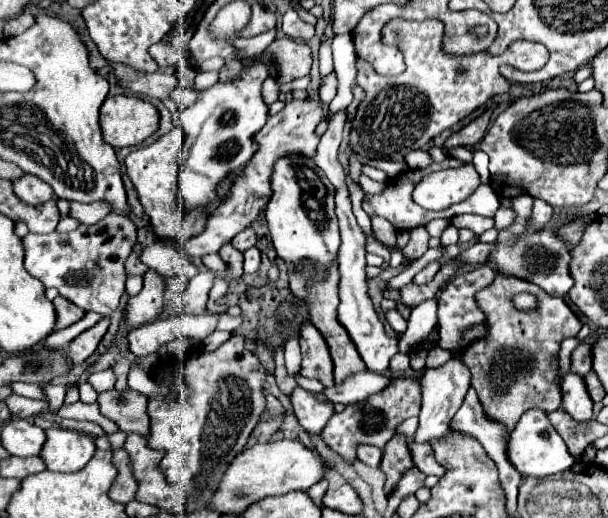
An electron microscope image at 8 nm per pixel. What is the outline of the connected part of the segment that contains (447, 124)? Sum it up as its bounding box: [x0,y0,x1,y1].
[350,20,510,162]

